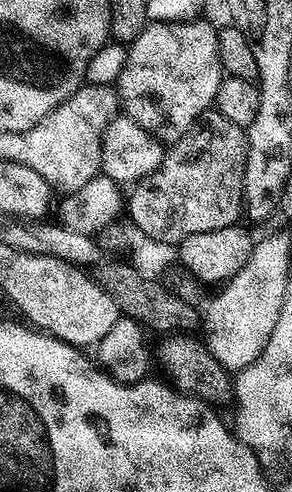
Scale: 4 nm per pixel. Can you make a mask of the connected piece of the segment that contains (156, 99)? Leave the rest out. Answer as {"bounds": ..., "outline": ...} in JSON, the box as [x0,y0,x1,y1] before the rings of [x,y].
{"bounds":[118,19,222,143],"outline":[[[205,19],[190,21],[158,21],[150,23],[139,35],[131,38],[128,58],[120,69],[118,96],[123,112],[138,127],[152,133],[161,143],[175,143],[185,137],[196,120],[213,108],[222,80],[218,29]]]}

